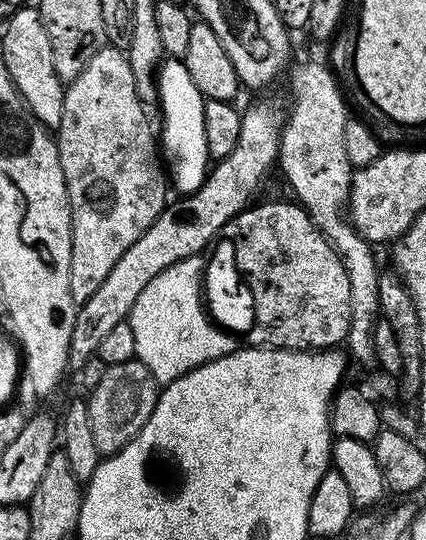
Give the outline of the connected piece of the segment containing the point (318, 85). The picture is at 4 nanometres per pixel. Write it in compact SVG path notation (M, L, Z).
M321 64L295 69L289 76L289 88L293 91L293 105L287 108L281 125L281 145L277 151L279 172L281 168L290 190L297 195L294 196L296 203L304 208L315 226L327 237L347 270L347 282L351 282L351 326L347 352L359 363L372 365L377 359L373 328L379 319L379 267L373 257L374 245L363 239L348 219L343 218L355 171L343 146L343 126L347 126L351 119L350 113L345 113L347 101L336 75Z

